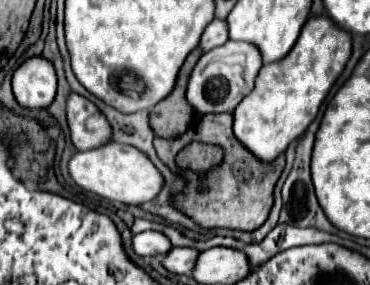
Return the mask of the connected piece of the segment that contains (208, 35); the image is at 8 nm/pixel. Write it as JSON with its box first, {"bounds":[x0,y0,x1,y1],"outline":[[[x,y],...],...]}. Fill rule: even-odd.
{"bounds":[199,20,227,54],"outline":[[[213,20],[203,32],[199,48],[205,54],[205,52],[209,52],[209,50],[213,50],[225,42],[227,42],[227,22],[225,20]]]}

